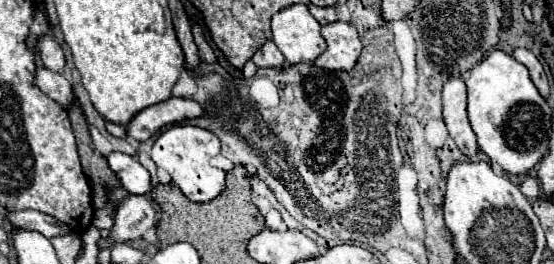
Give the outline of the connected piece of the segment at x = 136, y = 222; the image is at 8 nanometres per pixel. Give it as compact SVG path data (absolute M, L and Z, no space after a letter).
M129 196L121 202L115 212L115 224L111 228L109 240L99 240L99 248L109 248L117 242L127 242L133 238L143 238L149 228L155 226L157 214L147 196Z

